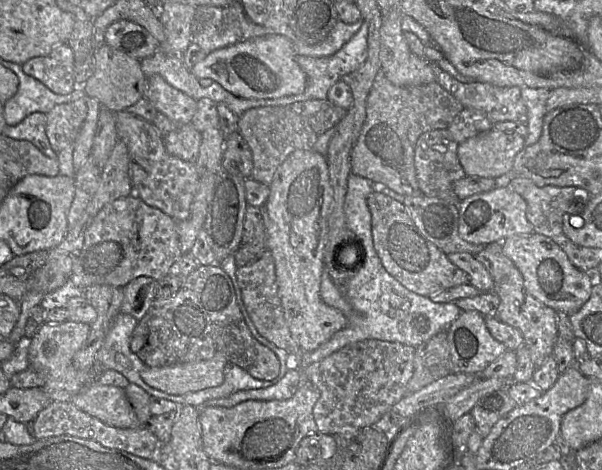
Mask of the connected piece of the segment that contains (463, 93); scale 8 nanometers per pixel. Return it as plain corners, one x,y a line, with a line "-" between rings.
433,63
436,82
450,92
464,108
474,108
486,114
493,123
513,121
525,123
528,108
519,86
500,87
491,83
473,81
463,83

